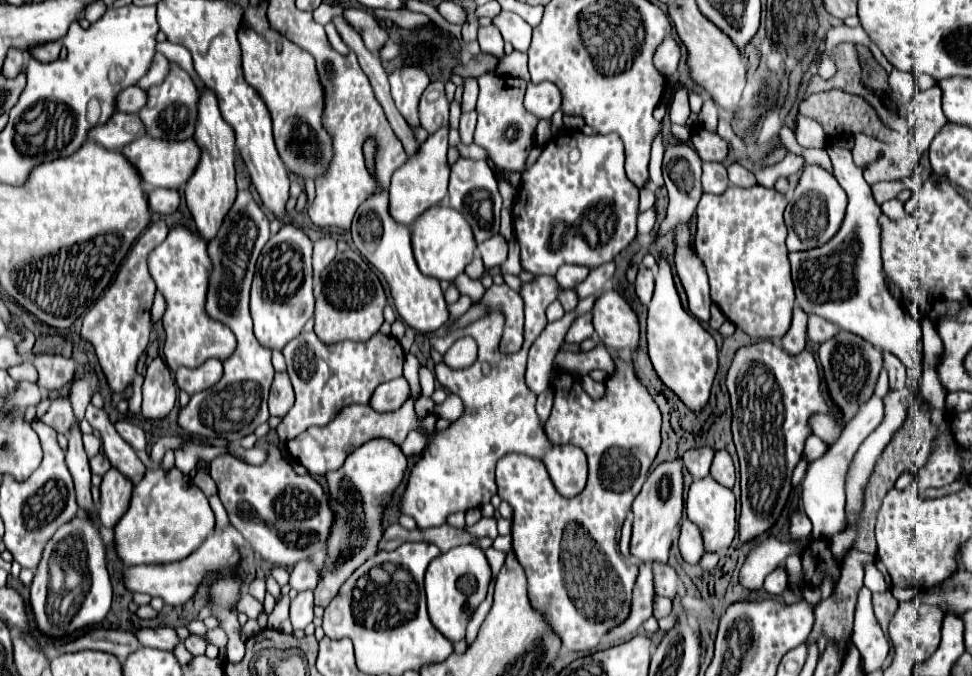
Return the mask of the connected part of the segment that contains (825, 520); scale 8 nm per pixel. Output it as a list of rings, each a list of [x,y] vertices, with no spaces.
[[[871,397],[869,401],[865,401],[863,405],[859,405],[859,411],[855,413],[855,417],[845,425],[843,435],[839,437],[839,441],[835,445],[829,447],[829,451],[811,461],[807,465],[805,477],[803,477],[803,491],[801,491],[801,501],[803,501],[803,509],[807,513],[807,517],[813,523],[813,537],[815,539],[831,539],[833,535],[837,535],[839,531],[845,529],[847,525],[847,517],[845,517],[845,475],[849,469],[849,463],[855,455],[855,451],[859,449],[859,445],[865,441],[865,437],[881,423],[883,419],[883,401],[879,397]]]

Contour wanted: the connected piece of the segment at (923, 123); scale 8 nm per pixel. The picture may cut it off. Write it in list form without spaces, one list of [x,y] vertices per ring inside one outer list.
[[[939,85],[919,91],[913,97],[913,113],[915,113],[915,129],[913,129],[913,147],[917,153],[925,153],[929,149],[931,139],[939,133],[939,129],[947,123],[947,117],[941,109],[941,89]]]

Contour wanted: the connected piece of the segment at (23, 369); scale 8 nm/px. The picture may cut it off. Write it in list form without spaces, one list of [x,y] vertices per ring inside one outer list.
[[[25,357],[21,365],[15,365],[9,369],[9,375],[13,379],[23,379],[23,381],[31,381],[31,383],[37,383],[37,369],[29,363],[29,359]]]

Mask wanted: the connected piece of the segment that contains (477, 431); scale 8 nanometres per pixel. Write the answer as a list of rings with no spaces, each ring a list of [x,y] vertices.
[[[537,277],[533,283],[525,283],[521,291],[525,299],[525,341],[517,353],[501,353],[499,341],[503,335],[503,315],[501,311],[489,311],[481,319],[469,323],[467,327],[453,329],[443,337],[431,337],[431,349],[445,353],[457,339],[473,337],[479,347],[477,361],[465,369],[449,369],[443,363],[435,365],[437,381],[451,393],[459,395],[465,403],[465,415],[451,423],[449,429],[425,435],[431,445],[423,451],[421,459],[415,463],[411,477],[401,499],[401,511],[417,521],[417,527],[429,529],[445,523],[447,515],[459,509],[473,509],[489,503],[497,493],[495,485],[495,465],[507,453],[525,453],[547,463],[549,475],[561,495],[571,497],[581,493],[587,481],[587,459],[579,447],[555,447],[539,421],[535,411],[535,393],[525,385],[525,365],[527,351],[539,333],[545,329],[545,309],[557,299],[557,281],[553,277]]]

